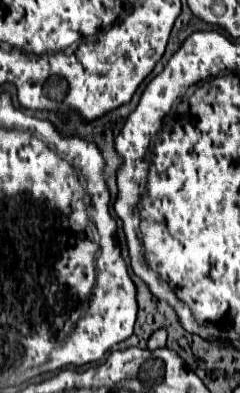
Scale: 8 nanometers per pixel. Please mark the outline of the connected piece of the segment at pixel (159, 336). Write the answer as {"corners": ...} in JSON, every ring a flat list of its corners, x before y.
{"corners":[[164,329,154,331,154,333,150,335,150,339,148,339,148,349,154,351,154,349,160,349,160,347,164,347,164,345,166,345,166,331,164,331]]}

